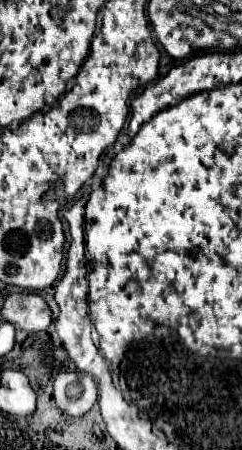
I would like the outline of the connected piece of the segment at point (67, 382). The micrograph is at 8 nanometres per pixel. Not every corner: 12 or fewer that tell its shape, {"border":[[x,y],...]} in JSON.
{"border":[[59,373],[55,403],[79,417],[97,401],[89,375]]}

